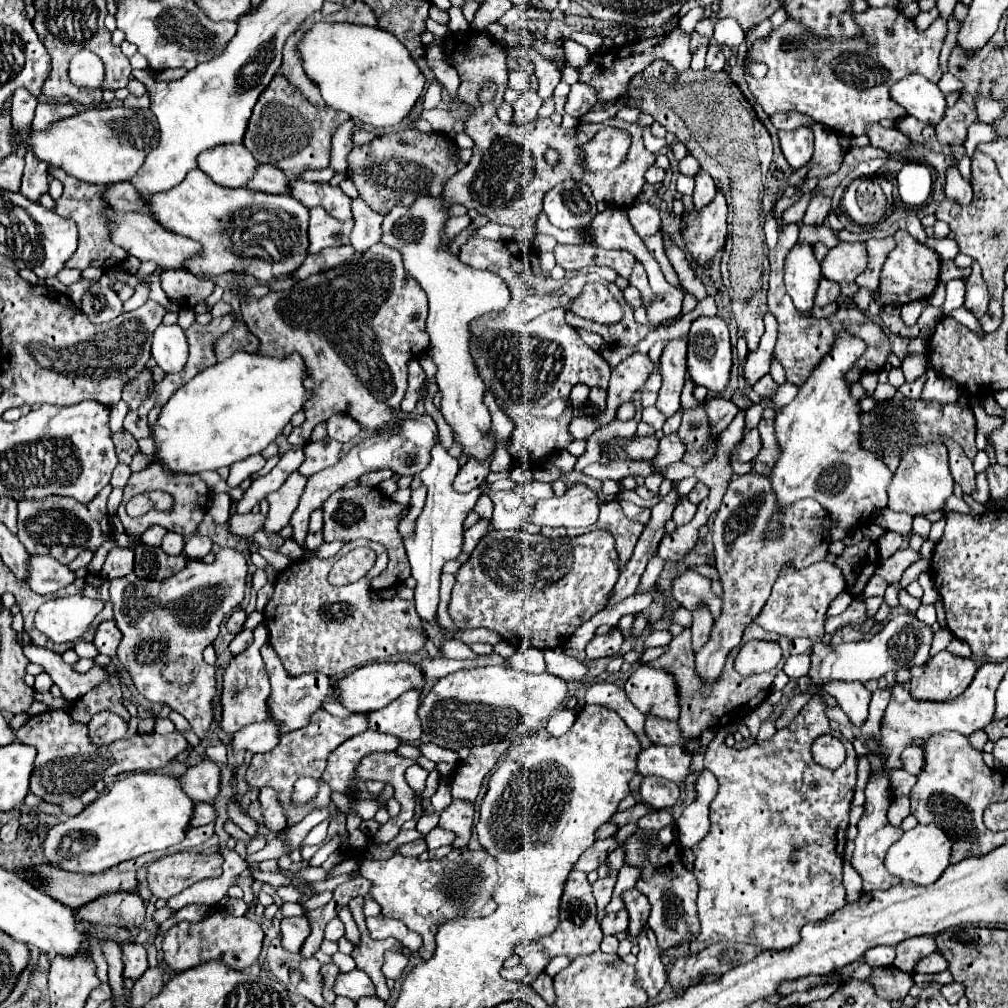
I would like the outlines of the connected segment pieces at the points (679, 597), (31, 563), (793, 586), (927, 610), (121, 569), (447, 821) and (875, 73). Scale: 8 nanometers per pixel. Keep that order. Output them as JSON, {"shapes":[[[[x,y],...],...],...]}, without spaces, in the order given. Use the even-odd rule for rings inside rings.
{"shapes":[[[[687,569],[685,573],[681,573],[679,577],[673,579],[671,583],[671,595],[675,597],[675,601],[693,611],[699,607],[699,603],[705,603],[709,607],[709,611],[713,613],[713,617],[717,617],[721,613],[721,599],[713,595],[711,591],[711,581],[691,569]]],[[[31,555],[27,561],[27,583],[35,593],[49,595],[73,581],[75,573],[49,555]]],[[[819,561],[801,571],[787,569],[775,581],[773,593],[755,621],[767,631],[775,631],[775,633],[789,635],[789,637],[807,637],[809,641],[817,643],[825,635],[823,623],[825,623],[827,607],[843,591],[845,591],[843,573],[829,561]]],[[[922,604],[916,612],[916,617],[923,623],[931,626],[937,620],[937,614],[933,605]]],[[[115,547],[109,551],[103,567],[101,567],[101,575],[105,579],[115,579],[115,577],[125,577],[133,571],[133,549],[123,549],[123,547]]],[[[453,801],[439,819],[439,827],[445,831],[455,833],[455,841],[451,847],[465,847],[471,839],[471,825],[473,825],[473,805],[465,801]]],[[[869,7],[863,13],[855,13],[855,23],[859,23],[859,29],[863,29],[863,39],[851,39],[847,43],[829,45],[827,39],[815,39],[815,35],[811,35],[805,27],[799,27],[799,23],[795,23],[793,19],[787,19],[783,25],[773,29],[767,37],[753,41],[751,49],[747,51],[747,59],[743,61],[743,73],[745,73],[747,87],[751,89],[755,101],[763,107],[763,111],[767,115],[773,115],[777,111],[799,111],[827,125],[839,135],[857,137],[863,135],[871,123],[877,123],[881,119],[899,121],[907,115],[901,105],[889,99],[891,85],[897,83],[901,77],[919,73],[919,75],[927,75],[927,79],[931,81],[941,79],[939,51],[947,33],[947,19],[943,19],[941,15],[933,21],[933,25],[925,33],[917,33],[911,27],[911,19],[905,17],[895,7],[883,7],[883,9]],[[749,59],[767,65],[767,75],[761,81],[751,77],[747,69]]]]}

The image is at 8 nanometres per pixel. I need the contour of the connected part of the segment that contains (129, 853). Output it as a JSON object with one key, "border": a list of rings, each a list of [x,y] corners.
{"border":[[[133,773],[121,781],[115,781],[111,791],[89,803],[79,815],[51,827],[43,839],[45,859],[71,873],[103,873],[121,861],[135,859],[147,851],[165,851],[167,847],[185,839],[185,827],[193,815],[193,801],[183,793],[179,781],[159,773]]]}

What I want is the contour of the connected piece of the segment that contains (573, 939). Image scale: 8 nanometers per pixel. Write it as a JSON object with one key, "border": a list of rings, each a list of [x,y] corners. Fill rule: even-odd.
{"border":[[[571,871],[567,885],[565,885],[565,893],[561,897],[561,921],[559,921],[559,927],[555,929],[555,933],[539,939],[539,941],[519,943],[515,947],[515,953],[521,957],[521,965],[525,965],[525,969],[527,969],[523,983],[531,985],[537,979],[537,975],[545,971],[547,963],[555,955],[567,955],[569,959],[575,959],[579,955],[589,955],[589,953],[597,951],[599,943],[603,939],[603,933],[601,933],[601,927],[597,925],[595,915],[597,915],[597,909],[595,909],[595,899],[591,893],[591,883],[587,881],[587,873]]]}

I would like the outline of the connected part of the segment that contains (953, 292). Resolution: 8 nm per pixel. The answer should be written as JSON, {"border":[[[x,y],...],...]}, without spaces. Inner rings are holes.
{"border":[[[953,279],[947,283],[947,297],[945,297],[945,305],[943,305],[943,313],[949,315],[953,309],[961,307],[965,301],[965,283],[961,279]]]}

